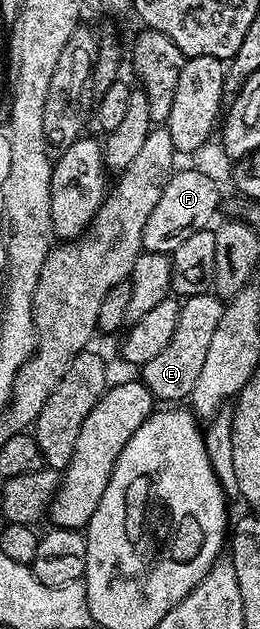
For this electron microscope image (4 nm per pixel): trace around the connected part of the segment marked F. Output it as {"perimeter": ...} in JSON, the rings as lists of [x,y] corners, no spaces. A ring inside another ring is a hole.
{"perimeter":[[[174,170],[167,185],[163,185],[163,193],[159,196],[155,209],[151,209],[151,217],[147,217],[147,225],[143,225],[142,248],[151,253],[169,255],[179,249],[187,237],[206,230],[218,218],[217,206],[220,203],[221,195],[211,176],[204,175],[201,171]]]}

